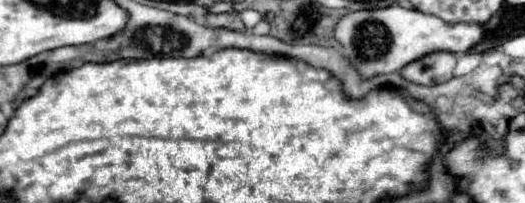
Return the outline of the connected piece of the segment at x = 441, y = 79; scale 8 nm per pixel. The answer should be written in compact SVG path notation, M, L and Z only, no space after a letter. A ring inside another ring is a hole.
M440 51L440 53L428 53L422 59L416 59L408 63L400 73L404 79L418 83L418 85L436 85L446 83L454 77L454 65L458 55Z

